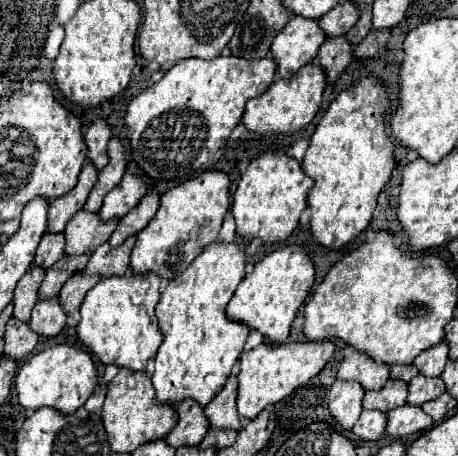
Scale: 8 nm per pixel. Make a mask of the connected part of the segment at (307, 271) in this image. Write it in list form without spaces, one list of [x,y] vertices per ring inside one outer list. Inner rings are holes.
[[[282,245],[276,251],[266,253],[254,265],[254,271],[238,285],[232,301],[228,303],[228,317],[246,323],[250,329],[258,329],[268,341],[284,343],[314,281],[316,269],[310,255],[300,245]]]

